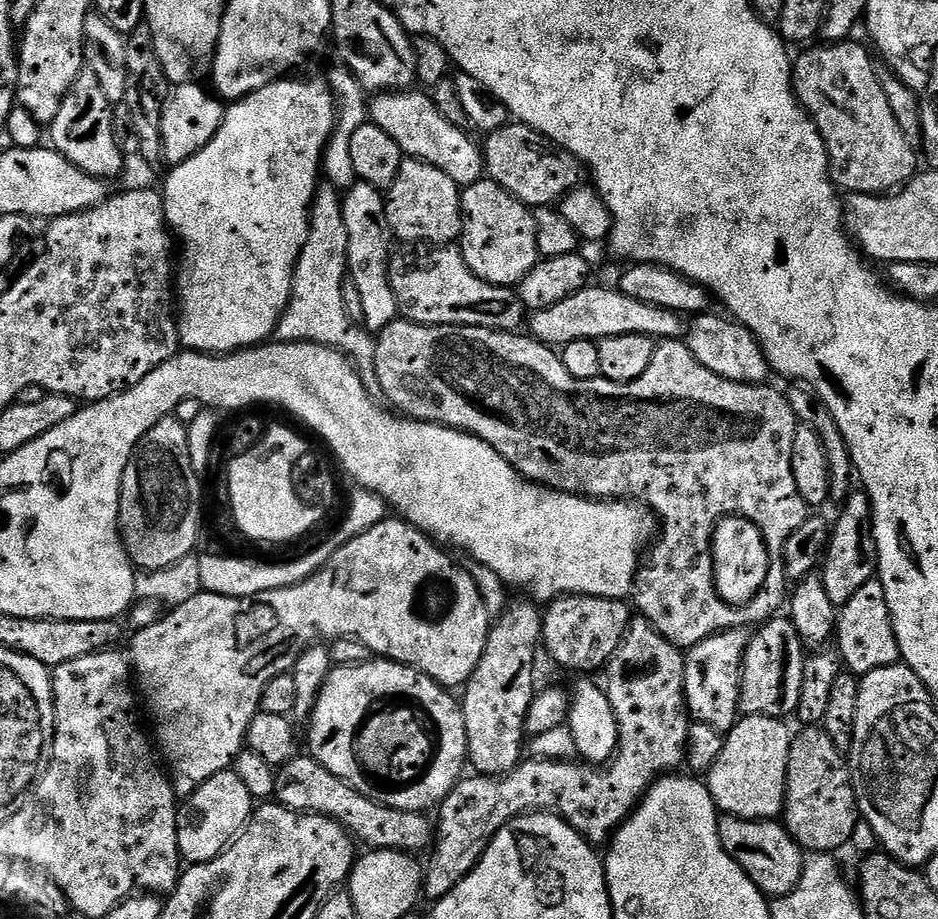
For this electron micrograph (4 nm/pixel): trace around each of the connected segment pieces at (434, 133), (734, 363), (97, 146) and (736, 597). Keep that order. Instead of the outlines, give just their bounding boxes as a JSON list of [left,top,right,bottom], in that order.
[[370,90,485,189],[686,314,770,384],[50,66,126,182],[712,516,770,605]]

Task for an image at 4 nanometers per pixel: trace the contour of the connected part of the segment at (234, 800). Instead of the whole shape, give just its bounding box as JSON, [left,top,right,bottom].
[176,770,254,865]

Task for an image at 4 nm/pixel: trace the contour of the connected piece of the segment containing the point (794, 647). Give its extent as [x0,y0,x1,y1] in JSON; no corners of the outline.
[740,618,806,718]

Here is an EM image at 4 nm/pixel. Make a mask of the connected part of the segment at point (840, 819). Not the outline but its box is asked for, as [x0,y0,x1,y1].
[782,726,858,853]

